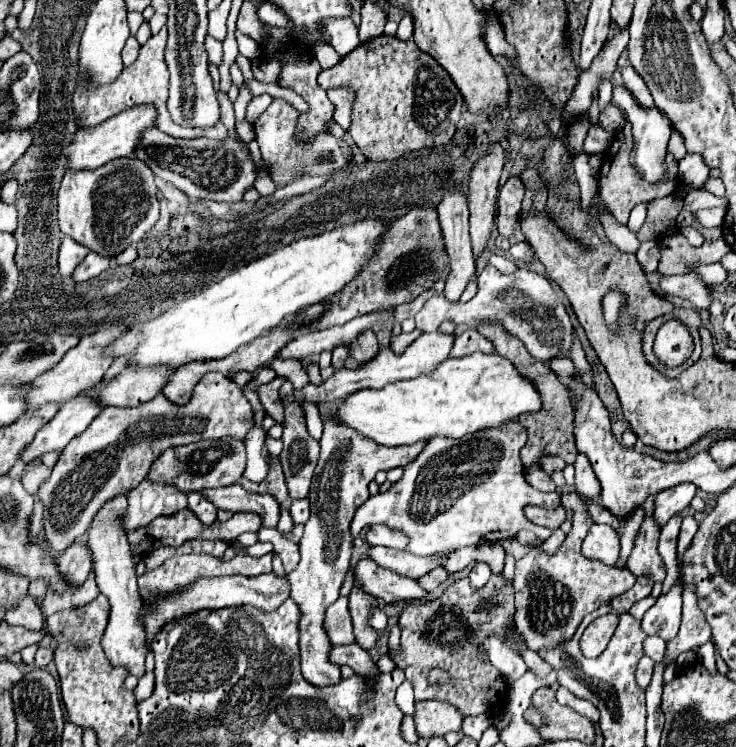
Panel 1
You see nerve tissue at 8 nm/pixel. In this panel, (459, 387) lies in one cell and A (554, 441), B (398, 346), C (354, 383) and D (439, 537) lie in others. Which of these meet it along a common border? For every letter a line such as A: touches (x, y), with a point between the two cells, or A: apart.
A: touches (525, 378)
B: apart
C: touches (396, 380)
D: touches (472, 433)

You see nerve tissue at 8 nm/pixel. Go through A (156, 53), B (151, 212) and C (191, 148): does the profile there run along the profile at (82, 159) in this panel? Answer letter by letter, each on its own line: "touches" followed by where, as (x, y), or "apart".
A: touches (123, 111)
B: touches (100, 166)
C: touches (137, 139)

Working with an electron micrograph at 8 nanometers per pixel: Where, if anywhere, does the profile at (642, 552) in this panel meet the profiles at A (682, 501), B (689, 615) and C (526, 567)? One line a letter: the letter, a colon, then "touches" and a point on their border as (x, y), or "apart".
A: touches (655, 523)
B: apart
C: touches (631, 571)

